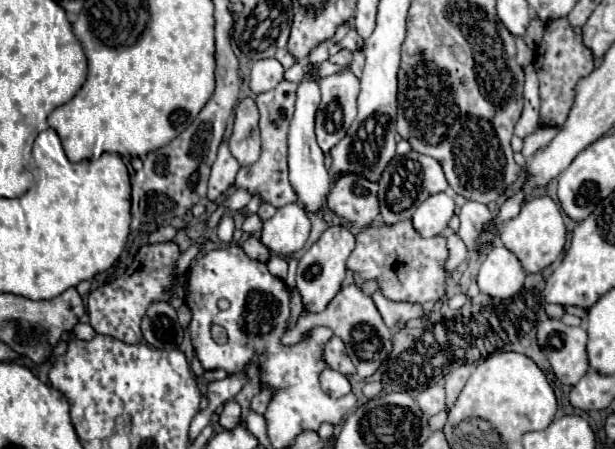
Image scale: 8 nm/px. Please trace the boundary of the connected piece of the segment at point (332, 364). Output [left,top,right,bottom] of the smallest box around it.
[321,337,355,375]

